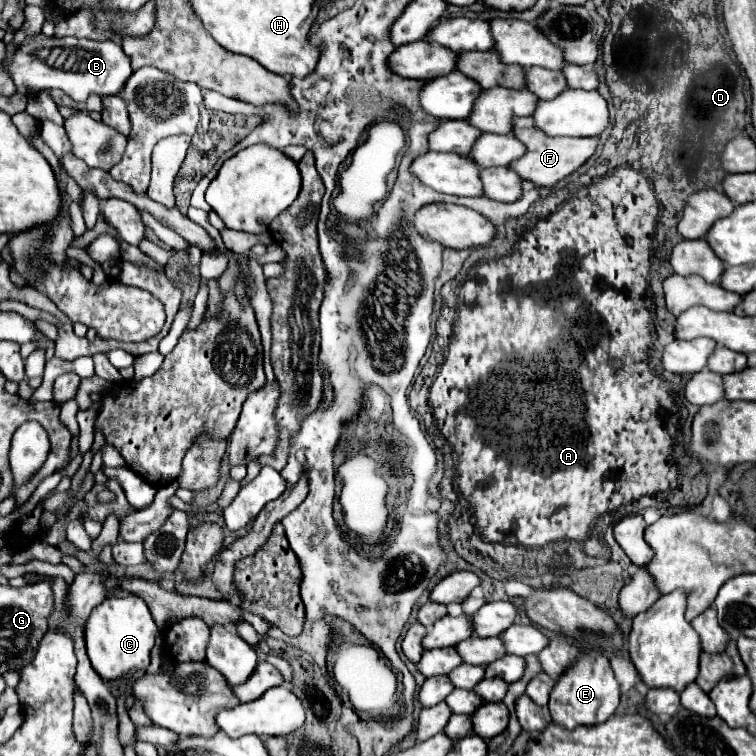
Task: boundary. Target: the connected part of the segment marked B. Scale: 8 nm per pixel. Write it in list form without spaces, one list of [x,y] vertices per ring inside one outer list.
[[[36,36],[16,48],[12,62],[6,66],[6,72],[12,76],[16,90],[20,94],[36,94],[42,88],[60,88],[72,100],[84,102],[88,98],[88,94],[92,94],[92,92],[96,92],[98,96],[118,94],[120,88],[124,86],[124,82],[130,78],[132,68],[130,68],[128,56],[122,52],[122,46],[118,42],[112,42],[112,40],[94,42],[94,40],[86,40],[86,38],[80,38],[80,40],[78,38],[38,38]]]

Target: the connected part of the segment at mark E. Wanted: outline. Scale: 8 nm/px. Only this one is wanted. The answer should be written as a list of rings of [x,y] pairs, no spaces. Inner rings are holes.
[[[580,650],[576,660],[562,672],[556,686],[550,692],[550,714],[552,720],[568,730],[576,726],[592,726],[606,722],[618,708],[620,684],[610,668],[608,658],[602,652]]]

